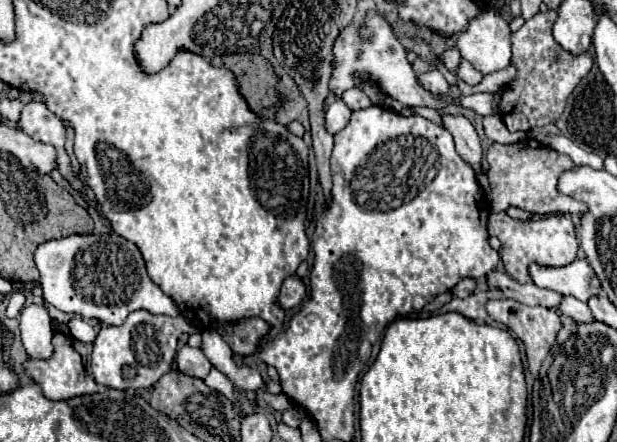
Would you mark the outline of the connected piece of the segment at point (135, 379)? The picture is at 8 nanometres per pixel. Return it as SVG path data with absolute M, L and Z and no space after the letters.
M147 310L131 312L121 326L103 326L101 332L97 334L91 354L91 374L97 384L115 390L151 388L165 372L171 370L177 352L177 340L183 334L195 334L195 332L201 332L201 328L193 326L183 316L177 318L155 316L149 314Z

